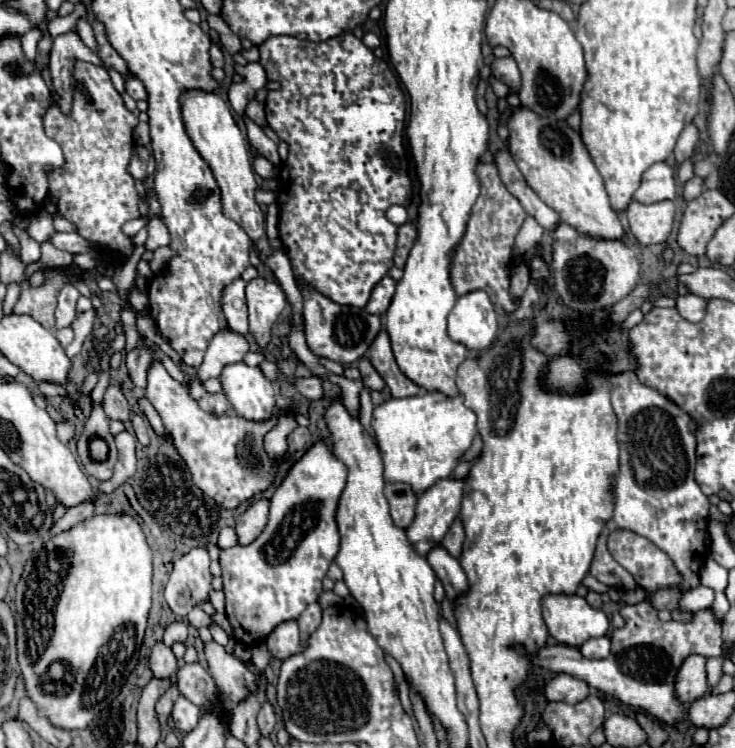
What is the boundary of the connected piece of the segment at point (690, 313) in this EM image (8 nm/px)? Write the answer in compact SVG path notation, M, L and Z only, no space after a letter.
M687 293L687 295L677 297L677 311L687 321L693 321L693 323L701 321L705 315L705 307L707 307L707 301L699 295Z

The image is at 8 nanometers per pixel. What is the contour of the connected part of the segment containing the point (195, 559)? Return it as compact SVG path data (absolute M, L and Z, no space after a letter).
M195 547L173 563L171 577L165 585L165 601L175 615L185 617L197 603L207 601L211 579L209 553L203 547Z

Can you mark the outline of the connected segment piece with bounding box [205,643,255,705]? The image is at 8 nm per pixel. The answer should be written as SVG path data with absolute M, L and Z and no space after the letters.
M217 643L205 645L205 657L209 663L209 673L219 685L219 691L235 705L243 695L251 695L255 691L255 675L247 671L247 665L235 659Z

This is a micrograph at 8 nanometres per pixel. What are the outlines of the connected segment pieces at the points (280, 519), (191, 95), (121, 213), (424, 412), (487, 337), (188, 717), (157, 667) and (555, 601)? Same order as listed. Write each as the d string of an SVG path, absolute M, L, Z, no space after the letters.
M317 441L289 471L283 479L281 487L275 491L269 509L269 523L263 533L251 545L235 545L231 549L223 549L219 563L223 569L223 593L225 593L225 613L233 627L233 637L241 645L257 645L265 641L267 635L285 621L295 621L307 603L313 603L323 593L321 579L325 577L331 561L339 551L339 531L335 523L335 509L339 495L345 487L347 469L339 463L331 449Z
M187 91L181 97L181 109L183 109L183 121L187 127L187 133L201 153L205 161L209 161L213 175L221 187L221 201L223 201L223 213L239 223L243 231L257 241L265 233L265 215L261 207L255 201L257 181L249 163L249 147L247 139L237 127L235 119L231 117L229 107L225 105L223 97L219 93L205 93L205 91Z
M79 61L73 67L73 77L83 87L87 87L93 103L87 105L81 91L75 87L73 111L71 111L69 117L65 117L59 111L57 105L53 105L47 111L47 115L43 117L45 133L61 145L63 155L65 155L65 165L61 169L53 169L49 173L49 191L57 201L57 209L63 213L65 219L69 219L71 223L77 225L77 229L79 229L77 233L81 237L85 237L89 241L97 241L99 249L105 251L105 253L111 253L111 255L117 255L117 257L127 257L127 255L131 255L133 245L131 245L131 239L121 233L121 225L125 221L135 219L135 217L141 215L139 207L137 207L139 195L137 195L137 189L135 189L135 181L127 173L127 165L129 165L131 149L133 149L133 129L139 123L139 119L131 111L125 109L121 95L115 91L115 87L113 87L113 83L111 83L111 79L109 79L109 75L107 75L107 71L103 67L95 67L91 63Z
M421 393L415 397L405 399L389 399L373 409L371 427L377 435L377 443L383 455L385 463L385 481L387 483L409 483L415 493L423 493L427 487L431 487L437 479L449 477L453 469L459 465L461 457L469 451L473 437L477 435L477 417L475 413L465 407L463 397L447 397L443 393Z
M485 291L461 295L449 313L449 337L467 349L485 351L497 335L497 313Z
M179 695L179 699L175 701L175 707L173 707L173 721L175 721L175 727L179 731L191 731L195 729L197 721L199 721L199 715L201 715L201 709L197 705L193 705L189 699L185 699L183 695Z
M157 641L155 647L151 649L151 657L149 657L149 665L153 671L153 677L161 677L161 679L175 679L175 673L179 669L177 659L171 651L171 647L167 647L163 641Z
M545 595L543 619L549 635L571 647L581 647L591 637L603 637L609 629L603 609L591 607L579 595Z

